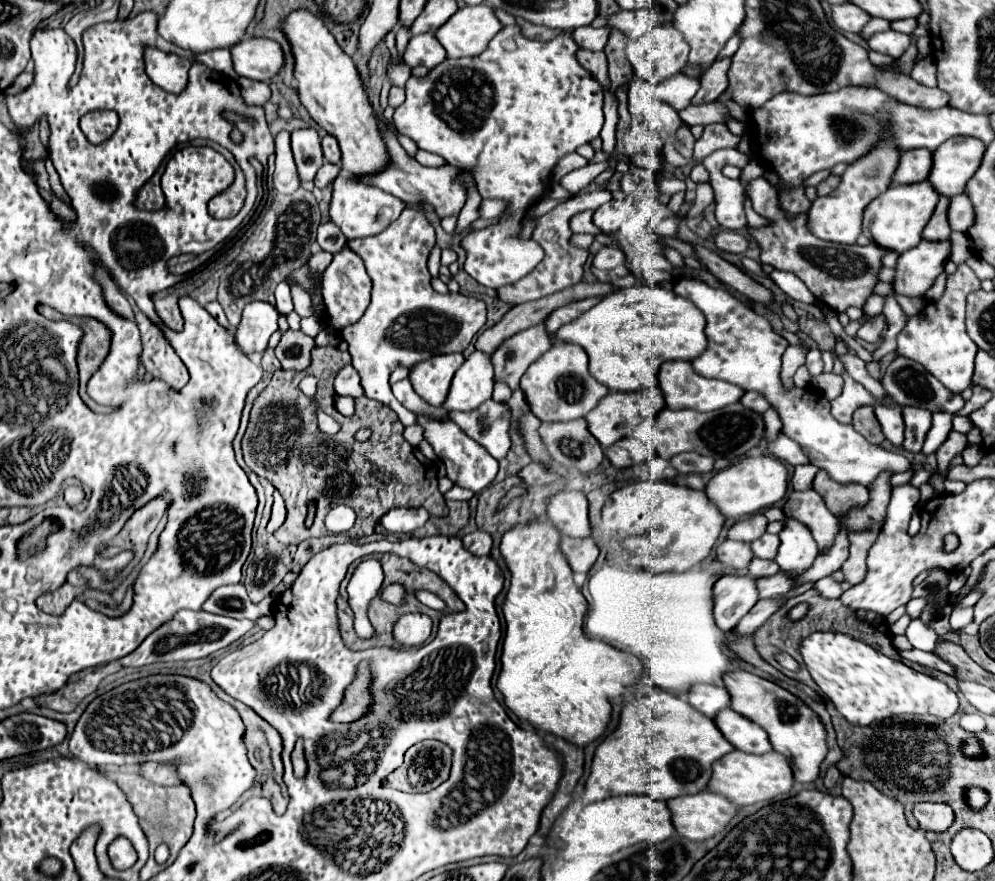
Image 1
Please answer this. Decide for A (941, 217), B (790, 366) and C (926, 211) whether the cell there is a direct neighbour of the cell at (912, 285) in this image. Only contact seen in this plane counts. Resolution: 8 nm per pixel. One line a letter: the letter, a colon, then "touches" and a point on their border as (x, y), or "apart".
A: touches (935, 240)
B: apart
C: touches (910, 247)

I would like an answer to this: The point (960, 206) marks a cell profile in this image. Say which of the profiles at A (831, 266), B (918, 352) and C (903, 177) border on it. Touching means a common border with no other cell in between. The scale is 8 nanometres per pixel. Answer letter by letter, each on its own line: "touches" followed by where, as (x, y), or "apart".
A: apart
B: apart
C: apart

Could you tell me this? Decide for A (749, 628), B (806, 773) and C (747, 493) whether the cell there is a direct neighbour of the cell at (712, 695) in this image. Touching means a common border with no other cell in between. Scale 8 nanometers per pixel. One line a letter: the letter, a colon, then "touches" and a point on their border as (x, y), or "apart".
A: apart
B: touches (729, 696)
C: apart

